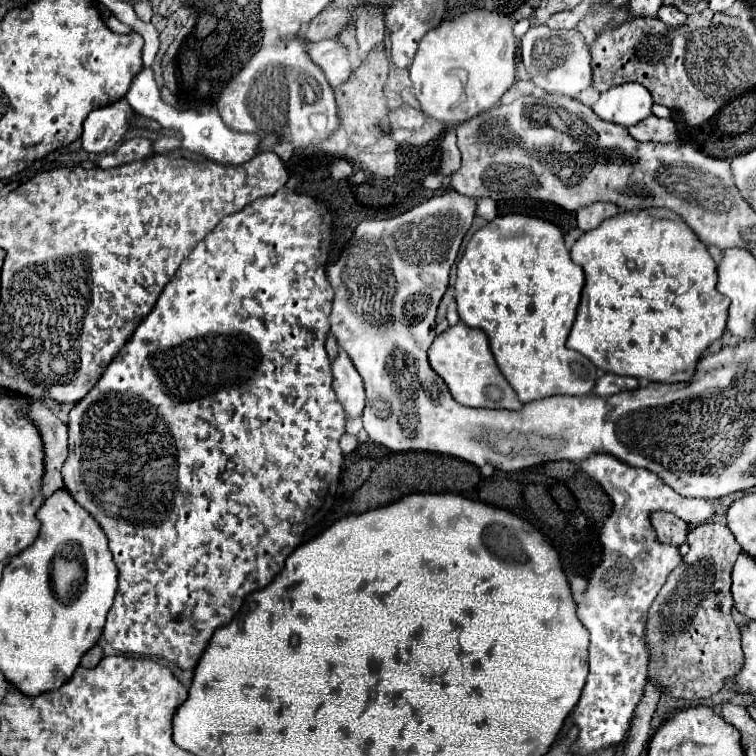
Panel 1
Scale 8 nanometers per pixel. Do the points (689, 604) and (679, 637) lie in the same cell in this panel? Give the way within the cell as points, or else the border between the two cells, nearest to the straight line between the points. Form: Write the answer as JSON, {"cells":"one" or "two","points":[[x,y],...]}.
{"cells":"one","points":[[677,619]]}

